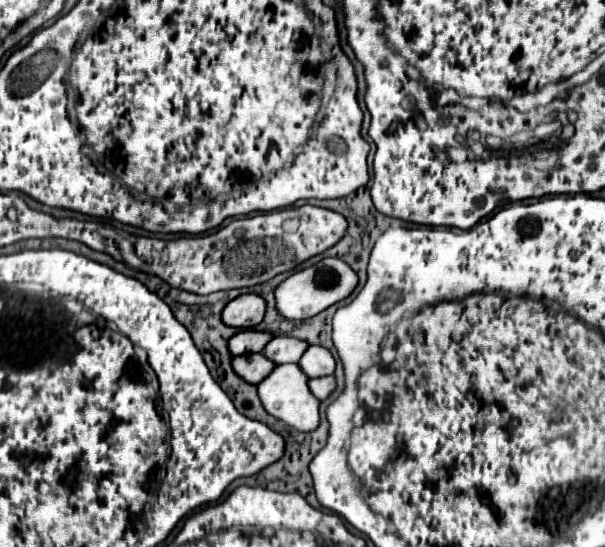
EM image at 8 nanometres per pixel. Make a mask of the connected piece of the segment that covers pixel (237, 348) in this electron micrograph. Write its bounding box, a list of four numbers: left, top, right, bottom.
[228,329,272,357]

